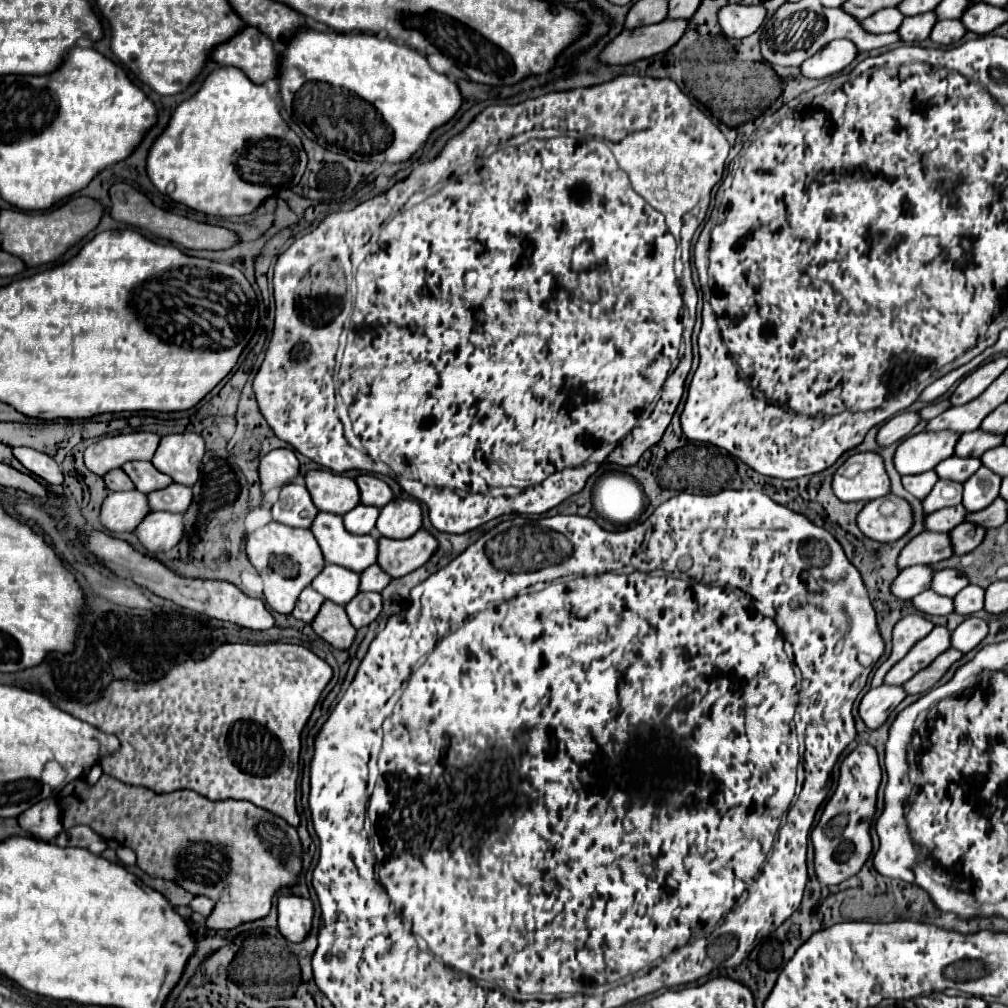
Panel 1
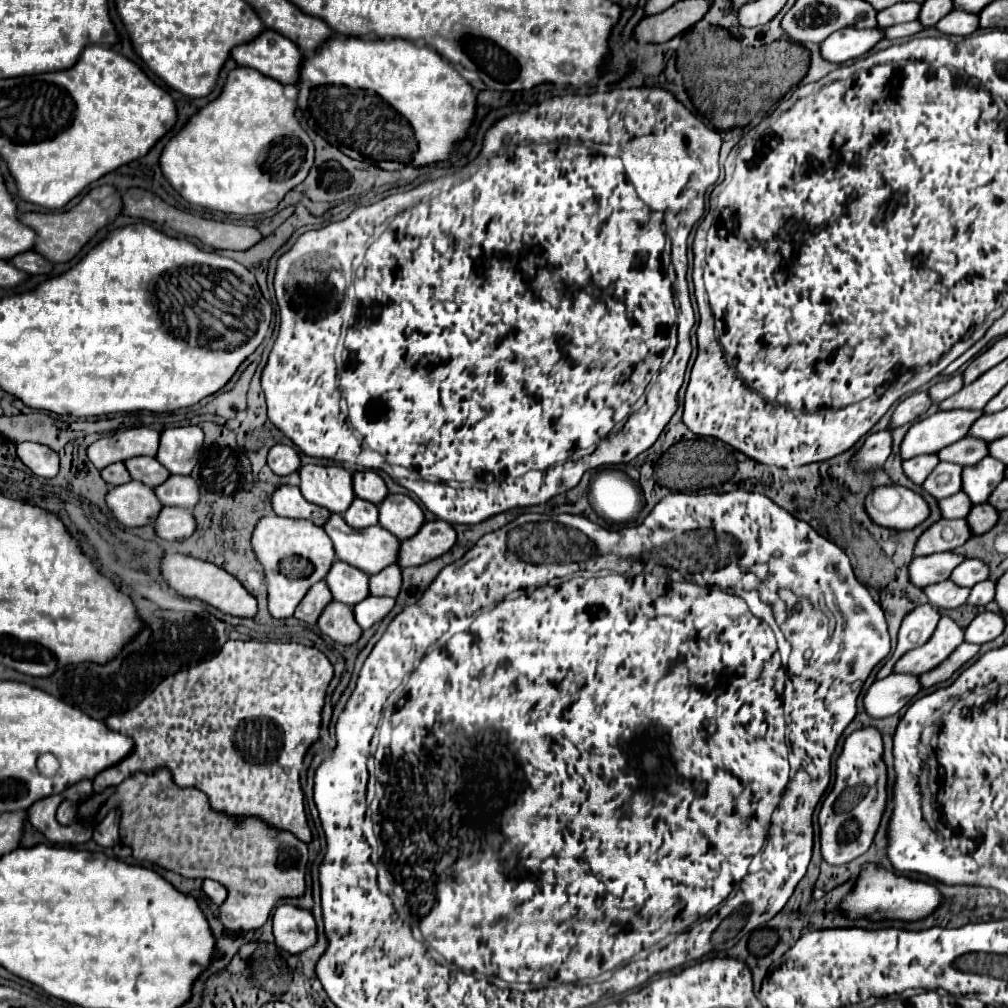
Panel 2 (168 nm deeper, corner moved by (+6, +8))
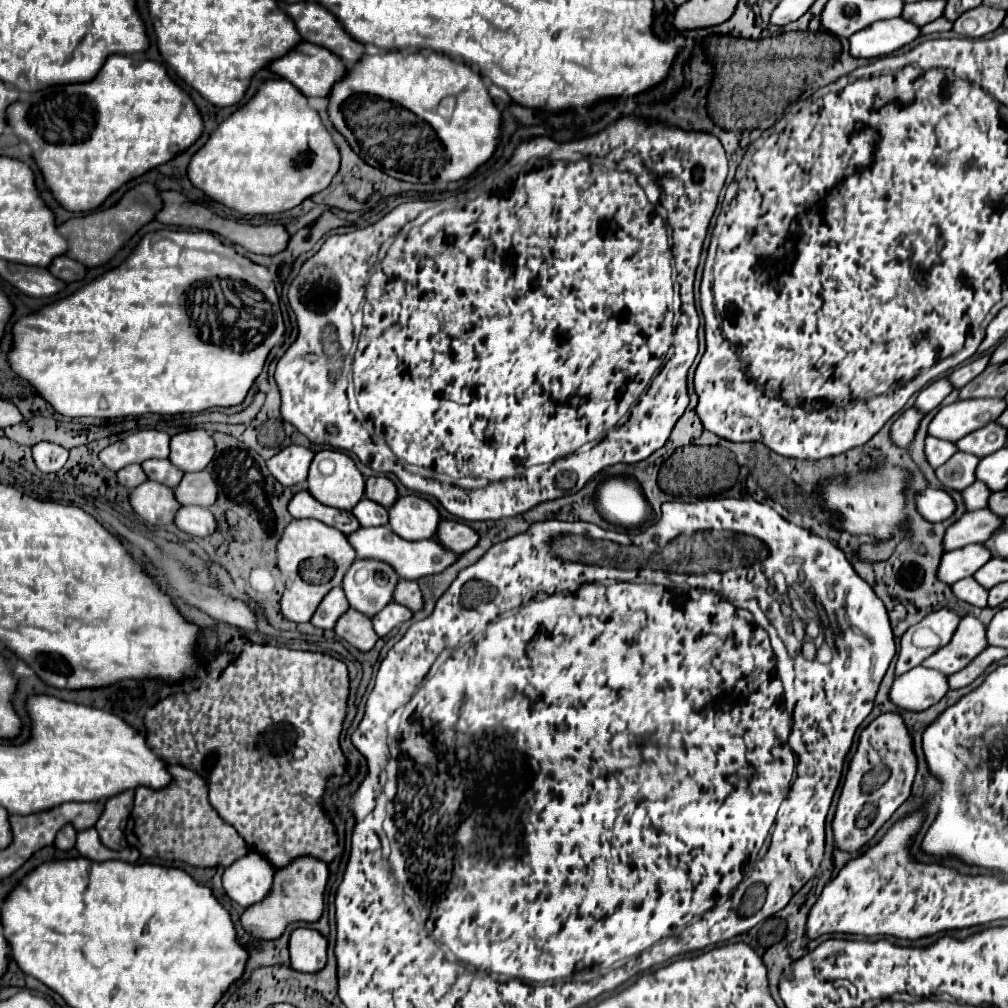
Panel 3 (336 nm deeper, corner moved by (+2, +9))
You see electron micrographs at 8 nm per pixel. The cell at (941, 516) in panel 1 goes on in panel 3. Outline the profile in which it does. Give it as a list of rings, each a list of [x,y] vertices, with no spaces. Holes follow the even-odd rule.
[[[973,482],[969,488],[965,488],[961,492],[961,496],[963,496],[965,510],[979,510],[979,508],[987,506],[987,498],[991,496],[991,492],[985,488],[985,484]]]

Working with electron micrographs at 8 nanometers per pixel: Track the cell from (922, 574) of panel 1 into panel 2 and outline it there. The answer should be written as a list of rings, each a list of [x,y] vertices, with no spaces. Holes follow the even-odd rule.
[[[949,551],[949,553],[935,553],[933,557],[915,557],[909,565],[909,577],[913,585],[925,587],[931,583],[941,583],[949,579],[951,571],[965,561],[965,557]]]

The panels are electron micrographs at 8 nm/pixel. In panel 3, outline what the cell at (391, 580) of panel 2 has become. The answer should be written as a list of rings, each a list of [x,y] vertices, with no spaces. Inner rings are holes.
[[[399,580],[393,592],[393,600],[407,606],[409,610],[421,610],[423,600],[421,600],[421,590],[415,580]]]

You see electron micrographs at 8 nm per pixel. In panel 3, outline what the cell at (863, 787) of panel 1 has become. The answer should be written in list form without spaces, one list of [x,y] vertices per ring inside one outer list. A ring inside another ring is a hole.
[[[881,714],[867,728],[863,728],[831,822],[835,848],[843,852],[859,852],[865,844],[869,844],[877,830],[907,800],[915,778],[915,768],[917,764],[911,748],[911,736],[899,714]]]

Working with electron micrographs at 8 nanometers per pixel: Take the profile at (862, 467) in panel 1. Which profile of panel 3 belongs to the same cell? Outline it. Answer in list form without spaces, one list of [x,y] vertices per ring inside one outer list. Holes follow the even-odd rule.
[[[915,408],[905,410],[905,412],[891,424],[891,442],[893,442],[897,448],[909,446],[909,442],[911,442],[913,436],[915,436],[915,430],[917,430],[921,418],[923,418],[923,414],[917,412]]]

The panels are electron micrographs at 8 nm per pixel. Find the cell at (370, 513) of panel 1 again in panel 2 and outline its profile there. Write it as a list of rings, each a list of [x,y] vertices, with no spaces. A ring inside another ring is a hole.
[[[357,497],[351,503],[351,507],[345,511],[345,521],[353,529],[365,529],[365,527],[377,525],[377,515],[379,515],[377,505],[373,505],[373,503]]]

